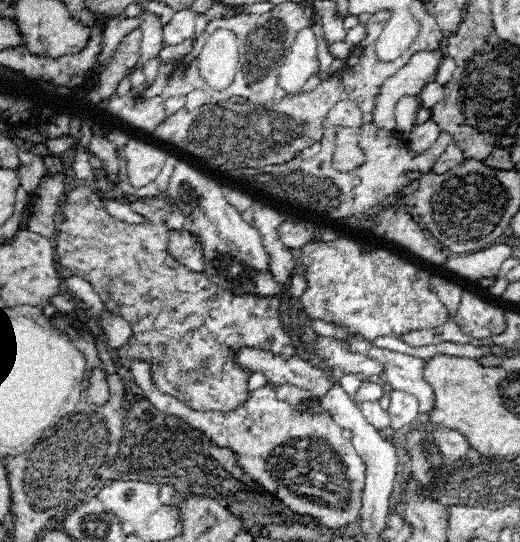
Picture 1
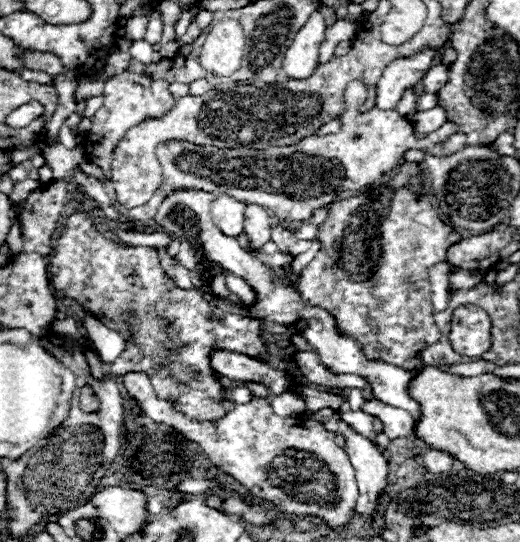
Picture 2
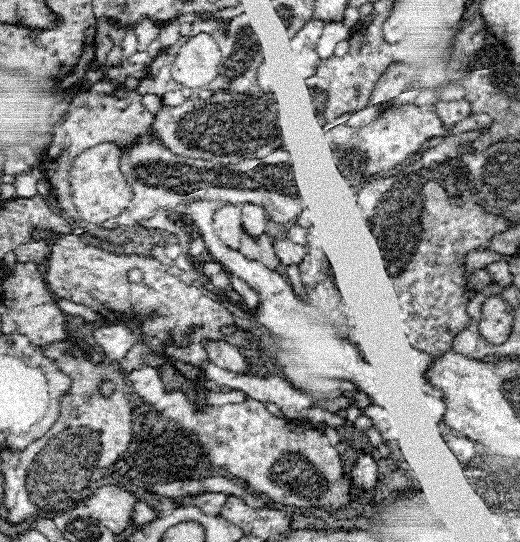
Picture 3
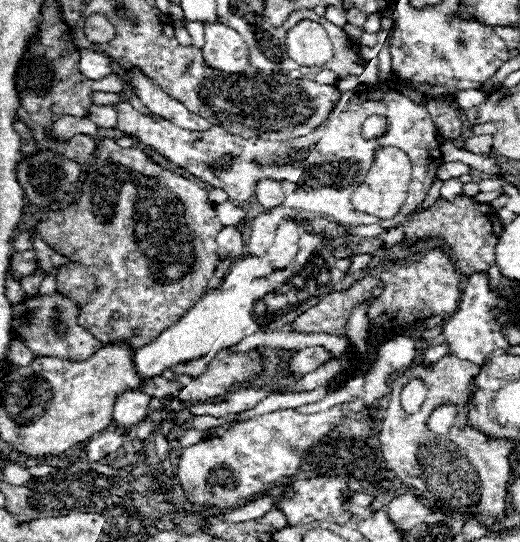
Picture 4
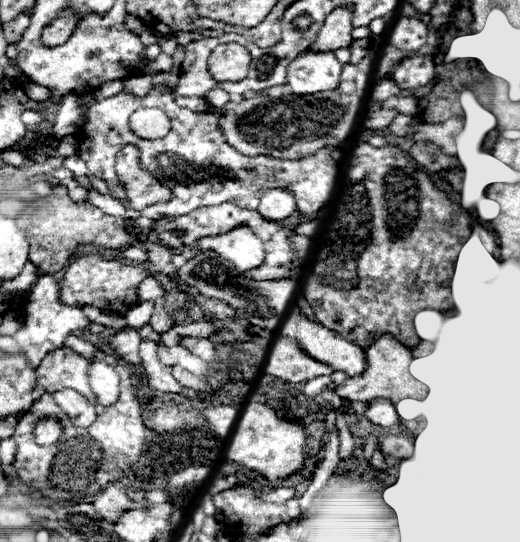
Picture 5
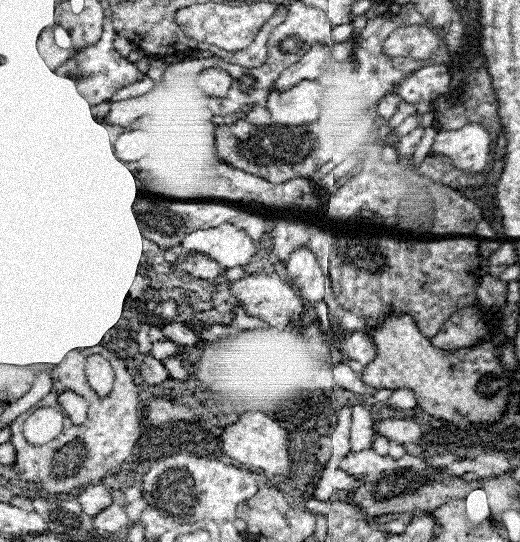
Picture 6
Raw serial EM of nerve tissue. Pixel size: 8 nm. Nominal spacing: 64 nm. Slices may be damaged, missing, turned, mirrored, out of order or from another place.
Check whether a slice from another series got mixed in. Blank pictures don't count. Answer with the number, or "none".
none

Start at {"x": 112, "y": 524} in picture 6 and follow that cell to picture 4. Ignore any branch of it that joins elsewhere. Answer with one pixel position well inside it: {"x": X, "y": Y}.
{"x": 386, "y": 541}

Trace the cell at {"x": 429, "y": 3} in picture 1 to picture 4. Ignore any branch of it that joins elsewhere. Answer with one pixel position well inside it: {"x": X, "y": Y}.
{"x": 71, "y": 2}

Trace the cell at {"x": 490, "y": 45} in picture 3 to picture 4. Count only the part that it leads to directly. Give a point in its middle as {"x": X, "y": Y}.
{"x": 48, "y": 84}

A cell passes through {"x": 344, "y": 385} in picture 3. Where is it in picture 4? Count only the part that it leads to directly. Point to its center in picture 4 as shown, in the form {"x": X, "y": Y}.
{"x": 226, "y": 368}

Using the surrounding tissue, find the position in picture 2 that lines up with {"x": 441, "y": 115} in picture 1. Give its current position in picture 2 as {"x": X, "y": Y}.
{"x": 448, "y": 98}

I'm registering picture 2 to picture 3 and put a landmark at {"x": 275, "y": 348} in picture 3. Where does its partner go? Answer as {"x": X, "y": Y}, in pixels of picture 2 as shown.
{"x": 276, "y": 346}

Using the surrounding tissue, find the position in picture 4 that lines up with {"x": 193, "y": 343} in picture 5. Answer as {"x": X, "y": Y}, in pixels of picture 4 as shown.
{"x": 326, "y": 351}

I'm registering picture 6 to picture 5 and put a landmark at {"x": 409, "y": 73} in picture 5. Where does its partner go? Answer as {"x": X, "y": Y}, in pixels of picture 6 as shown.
{"x": 422, "y": 83}

